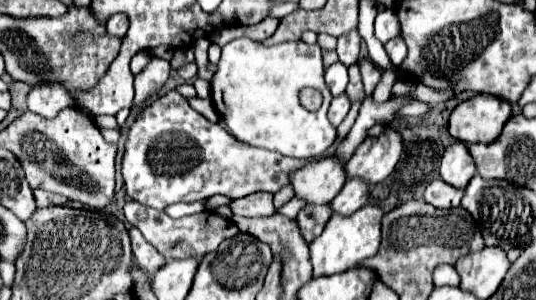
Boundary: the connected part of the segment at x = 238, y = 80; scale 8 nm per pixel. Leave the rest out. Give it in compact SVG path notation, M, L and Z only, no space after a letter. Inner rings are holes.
M246 37L230 41L228 45L222 47L222 57L212 77L212 101L226 129L238 141L248 143L252 147L262 147L262 149L276 151L294 159L320 159L336 139L336 127L328 121L328 115L326 115L332 101L332 93L324 81L322 51L318 45L308 45L304 41L286 41L280 45L264 47ZM304 87L314 87L324 95L322 107L314 113L304 109L298 101L298 93Z

